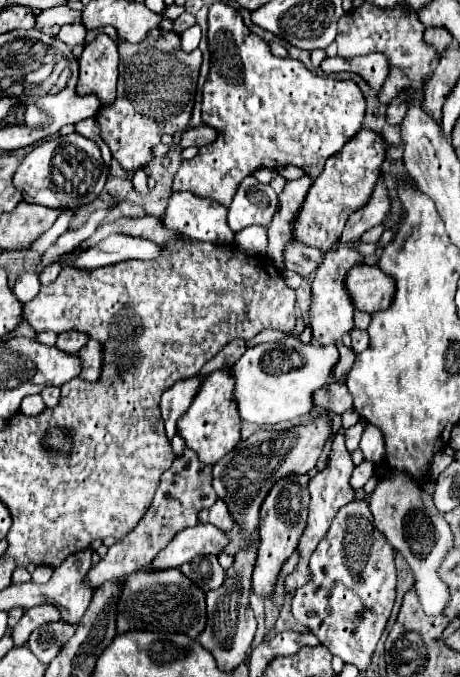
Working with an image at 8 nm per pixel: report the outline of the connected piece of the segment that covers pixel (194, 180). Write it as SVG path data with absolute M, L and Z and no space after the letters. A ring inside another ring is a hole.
M220 1L210 5L208 49L212 67L202 87L202 123L216 129L218 137L210 145L200 147L194 159L188 159L180 165L174 177L174 191L194 191L196 195L216 199L228 207L238 183L242 183L242 179L258 167L280 169L294 165L316 179L322 173L326 159L338 153L362 127L366 99L354 81L320 77L302 61L274 57L268 43L248 31L240 13Z

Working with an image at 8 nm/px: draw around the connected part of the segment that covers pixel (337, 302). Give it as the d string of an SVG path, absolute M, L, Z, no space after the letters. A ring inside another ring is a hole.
M360 241L356 243L340 243L336 249L328 251L324 255L322 265L316 271L316 277L312 281L312 299L310 299L310 309L308 309L308 317L310 317L310 329L312 329L312 341L316 345L336 345L338 341L342 341L344 333L350 333L354 327L354 303L346 291L346 275L352 267L364 263L364 255L360 251L356 251L356 247L360 245Z

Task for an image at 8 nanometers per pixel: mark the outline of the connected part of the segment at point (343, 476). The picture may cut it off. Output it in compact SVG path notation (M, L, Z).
M338 433L334 439L332 439L332 451L330 451L330 465L320 471L316 477L310 479L308 483L308 489L310 489L310 507L308 507L308 523L306 523L306 529L300 537L300 543L298 543L298 555L300 555L300 561L296 565L296 569L286 577L284 581L284 589L288 593L294 593L298 587L306 585L312 577L310 577L310 569L308 569L308 559L310 555L314 553L314 549L318 547L320 539L326 535L334 515L338 513L340 507L348 505L350 501L354 501L354 491L350 489L348 485L348 479L350 479L350 471L354 471L354 465L352 465L352 459L350 459L350 453L348 449L344 447L344 437Z

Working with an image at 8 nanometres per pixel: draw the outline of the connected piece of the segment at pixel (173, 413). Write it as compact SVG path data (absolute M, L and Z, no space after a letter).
M202 375L190 377L186 381L178 381L162 395L160 409L162 409L162 419L166 425L166 437L168 439L172 439L176 435L176 421L190 407L190 403L196 397L202 381L204 381Z

